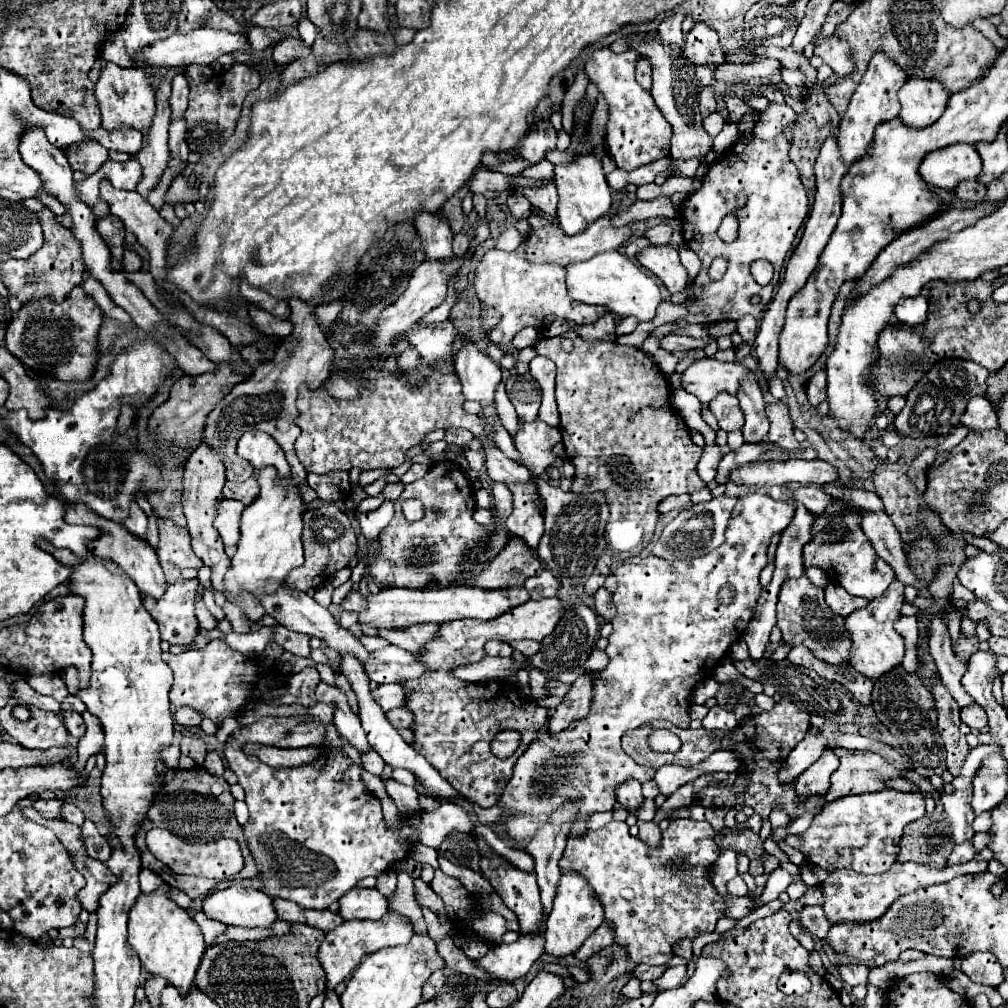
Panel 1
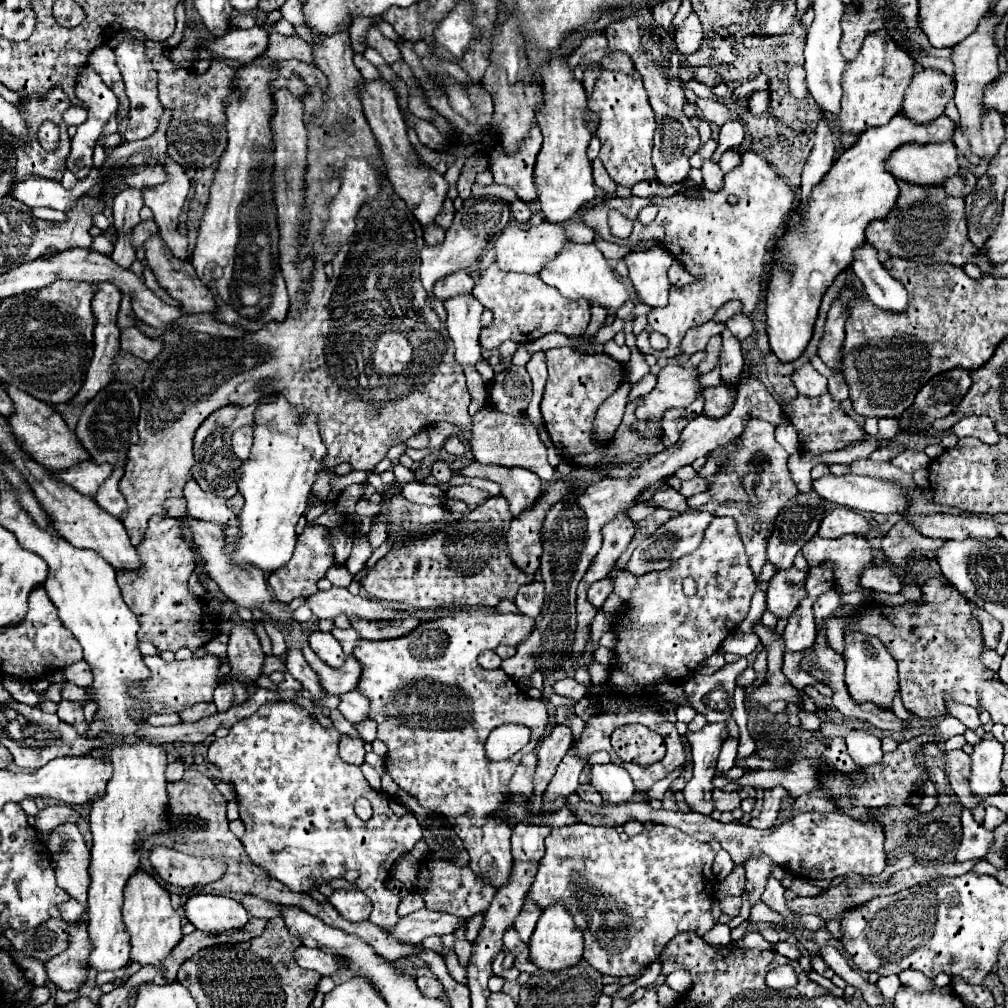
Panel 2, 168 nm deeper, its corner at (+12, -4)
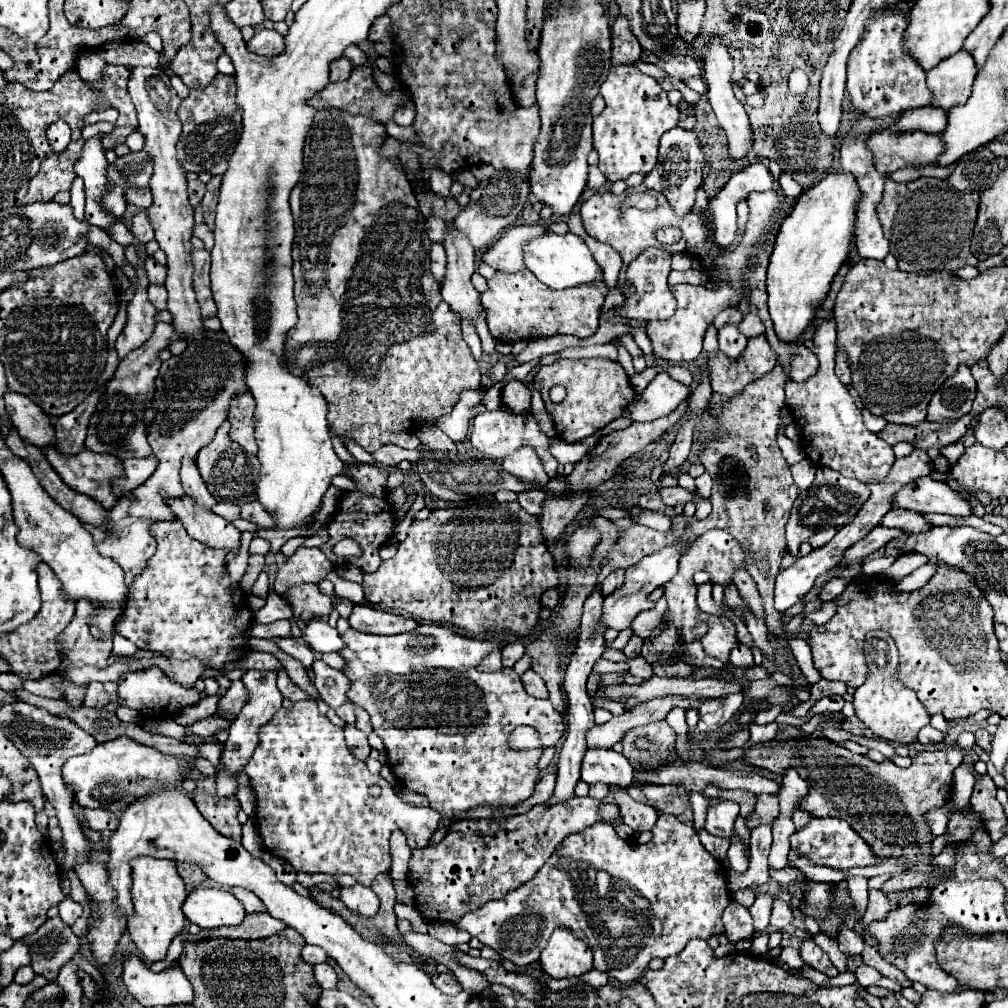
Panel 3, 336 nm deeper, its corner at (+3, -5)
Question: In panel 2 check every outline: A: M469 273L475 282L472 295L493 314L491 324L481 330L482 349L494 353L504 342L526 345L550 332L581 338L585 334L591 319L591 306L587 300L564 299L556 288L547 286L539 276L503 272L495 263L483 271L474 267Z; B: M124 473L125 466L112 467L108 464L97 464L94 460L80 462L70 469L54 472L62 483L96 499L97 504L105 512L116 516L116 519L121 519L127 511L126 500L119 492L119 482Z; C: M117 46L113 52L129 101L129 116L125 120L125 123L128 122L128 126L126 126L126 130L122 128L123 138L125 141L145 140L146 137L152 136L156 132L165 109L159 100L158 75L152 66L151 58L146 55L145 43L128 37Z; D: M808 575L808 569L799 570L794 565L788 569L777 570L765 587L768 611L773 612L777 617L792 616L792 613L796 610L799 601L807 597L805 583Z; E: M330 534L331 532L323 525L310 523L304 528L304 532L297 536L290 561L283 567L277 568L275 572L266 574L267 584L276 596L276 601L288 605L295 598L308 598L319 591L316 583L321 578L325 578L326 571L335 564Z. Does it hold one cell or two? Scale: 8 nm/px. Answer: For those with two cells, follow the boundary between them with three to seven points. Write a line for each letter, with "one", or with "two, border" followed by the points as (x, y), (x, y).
A: one
B: two, border (113, 467), (109, 476), (95, 493), (95, 498)
C: one
D: one
E: one

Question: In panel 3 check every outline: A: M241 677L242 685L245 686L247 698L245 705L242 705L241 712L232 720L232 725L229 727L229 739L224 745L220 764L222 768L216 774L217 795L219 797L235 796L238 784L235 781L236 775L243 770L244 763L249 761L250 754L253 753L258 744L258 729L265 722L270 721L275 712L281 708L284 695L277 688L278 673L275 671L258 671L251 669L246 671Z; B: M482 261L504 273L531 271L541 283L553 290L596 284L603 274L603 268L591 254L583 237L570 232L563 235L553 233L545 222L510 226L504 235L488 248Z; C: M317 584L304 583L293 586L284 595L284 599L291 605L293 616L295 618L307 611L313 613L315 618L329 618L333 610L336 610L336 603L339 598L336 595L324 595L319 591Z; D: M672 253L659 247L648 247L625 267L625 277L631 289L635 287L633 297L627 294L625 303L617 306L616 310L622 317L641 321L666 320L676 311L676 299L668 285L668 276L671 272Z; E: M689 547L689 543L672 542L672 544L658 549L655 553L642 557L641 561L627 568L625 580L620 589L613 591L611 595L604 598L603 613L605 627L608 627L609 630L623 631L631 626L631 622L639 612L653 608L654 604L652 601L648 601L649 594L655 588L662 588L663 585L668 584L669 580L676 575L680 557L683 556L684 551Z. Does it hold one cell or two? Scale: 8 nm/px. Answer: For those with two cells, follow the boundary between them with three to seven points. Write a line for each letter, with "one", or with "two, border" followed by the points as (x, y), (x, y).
A: one
B: two, border (550, 230), (530, 241), (523, 248), (523, 260), (526, 269)
C: one
D: one
E: one

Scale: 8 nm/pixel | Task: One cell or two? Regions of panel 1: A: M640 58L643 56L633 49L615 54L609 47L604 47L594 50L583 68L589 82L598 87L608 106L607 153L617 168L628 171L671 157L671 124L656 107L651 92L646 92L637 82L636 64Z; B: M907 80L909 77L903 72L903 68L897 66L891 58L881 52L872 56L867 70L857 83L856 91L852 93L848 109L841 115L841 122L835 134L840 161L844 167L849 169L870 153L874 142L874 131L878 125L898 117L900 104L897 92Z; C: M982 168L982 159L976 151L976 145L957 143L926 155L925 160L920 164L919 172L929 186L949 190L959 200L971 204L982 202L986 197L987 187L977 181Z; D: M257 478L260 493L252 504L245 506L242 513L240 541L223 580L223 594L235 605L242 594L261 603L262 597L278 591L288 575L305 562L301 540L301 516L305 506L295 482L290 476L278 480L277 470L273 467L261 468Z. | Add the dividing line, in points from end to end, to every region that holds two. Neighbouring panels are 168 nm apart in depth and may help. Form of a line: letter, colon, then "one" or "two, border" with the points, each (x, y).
A: one
B: one
C: two, border (976, 180), (963, 180), (951, 191)
D: one

